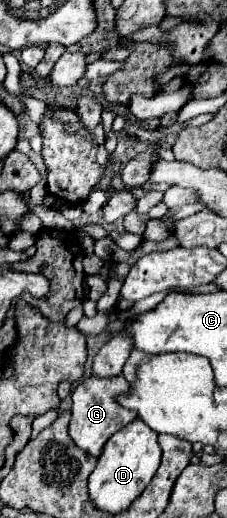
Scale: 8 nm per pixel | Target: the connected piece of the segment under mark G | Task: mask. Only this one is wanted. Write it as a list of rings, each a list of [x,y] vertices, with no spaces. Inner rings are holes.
[[[89,376],[85,380],[81,380],[71,398],[73,398],[73,408],[71,408],[71,422],[69,422],[69,436],[75,442],[77,448],[81,448],[83,452],[91,454],[91,456],[99,456],[105,442],[111,438],[111,434],[115,434],[119,430],[119,424],[125,426],[131,420],[137,418],[137,414],[133,410],[127,410],[123,406],[119,406],[119,402],[115,400],[117,394],[123,394],[129,388],[127,380],[123,376],[115,376],[115,378],[99,378],[99,376]]]

